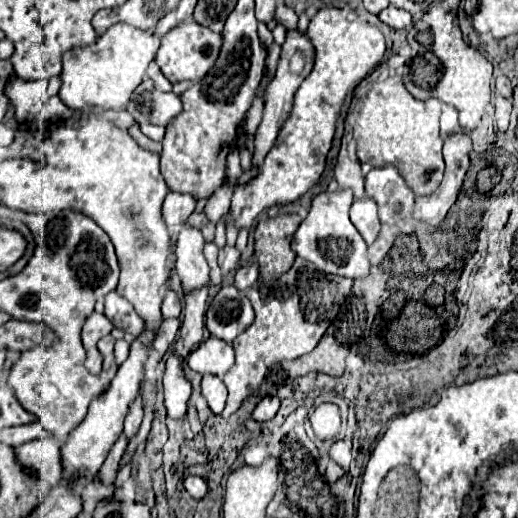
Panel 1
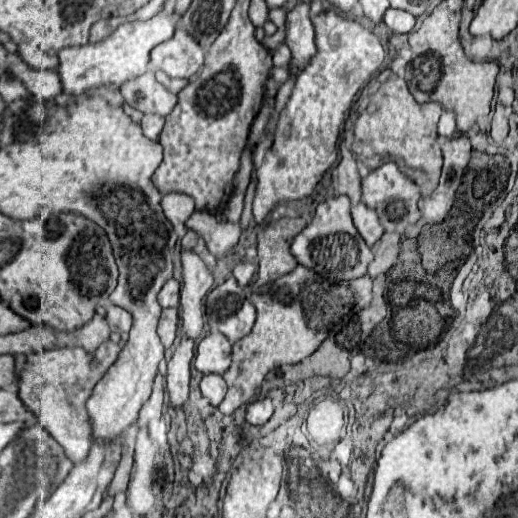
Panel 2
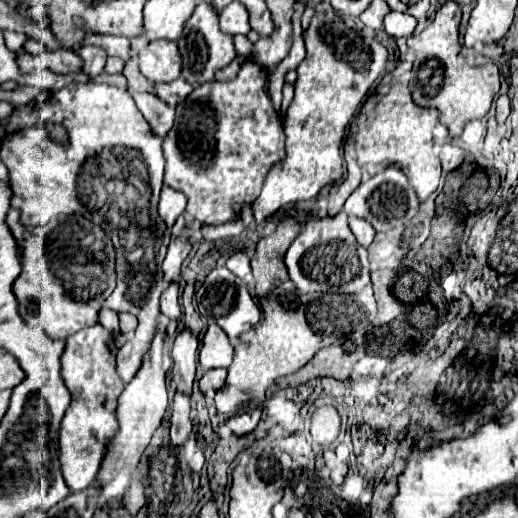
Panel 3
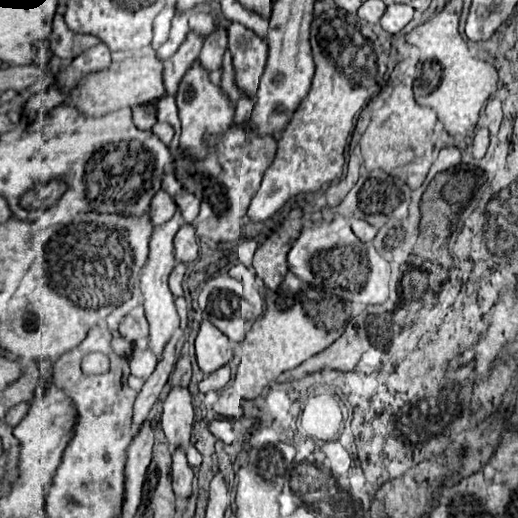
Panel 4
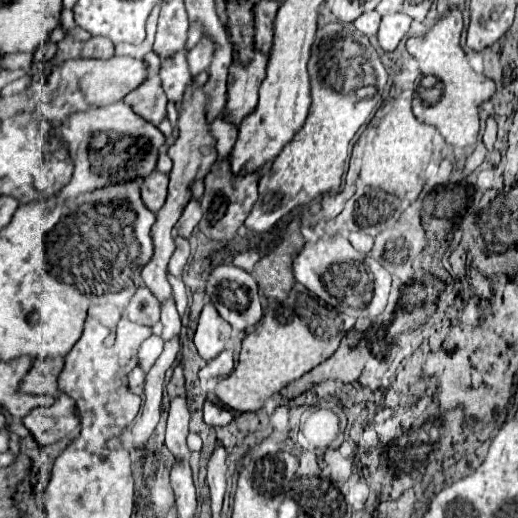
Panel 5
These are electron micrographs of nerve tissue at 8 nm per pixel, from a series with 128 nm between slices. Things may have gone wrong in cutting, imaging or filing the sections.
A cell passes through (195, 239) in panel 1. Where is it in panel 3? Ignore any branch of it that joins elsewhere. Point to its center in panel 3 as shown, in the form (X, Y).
(184, 350)

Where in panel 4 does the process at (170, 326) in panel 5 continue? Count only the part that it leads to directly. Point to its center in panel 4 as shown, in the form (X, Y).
(156, 382)

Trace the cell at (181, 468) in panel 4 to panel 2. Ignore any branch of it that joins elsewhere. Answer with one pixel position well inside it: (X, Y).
(180, 369)

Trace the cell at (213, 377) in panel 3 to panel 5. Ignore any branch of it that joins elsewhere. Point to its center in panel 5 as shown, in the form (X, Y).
(223, 365)

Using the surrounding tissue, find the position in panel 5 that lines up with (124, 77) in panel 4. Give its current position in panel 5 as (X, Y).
(124, 68)

